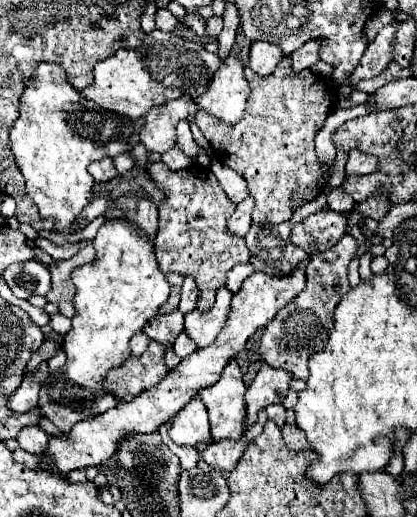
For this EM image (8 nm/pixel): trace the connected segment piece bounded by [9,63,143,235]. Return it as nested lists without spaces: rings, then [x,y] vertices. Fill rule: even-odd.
[[[47,63],[37,67],[33,81],[29,81],[27,89],[23,91],[19,109],[21,109],[21,115],[15,121],[9,139],[11,139],[15,163],[25,177],[27,195],[37,205],[41,219],[55,221],[53,233],[61,233],[61,235],[79,233],[85,225],[79,223],[77,217],[89,205],[89,197],[93,195],[93,185],[95,185],[93,177],[87,173],[87,167],[95,161],[101,161],[103,157],[113,157],[117,153],[125,153],[131,149],[131,145],[137,145],[143,117],[139,121],[131,121],[129,117],[119,117],[117,113],[95,107],[95,103],[91,103],[89,99],[83,99],[79,95],[79,91],[75,91],[69,85],[69,81],[59,65],[47,65]]]

